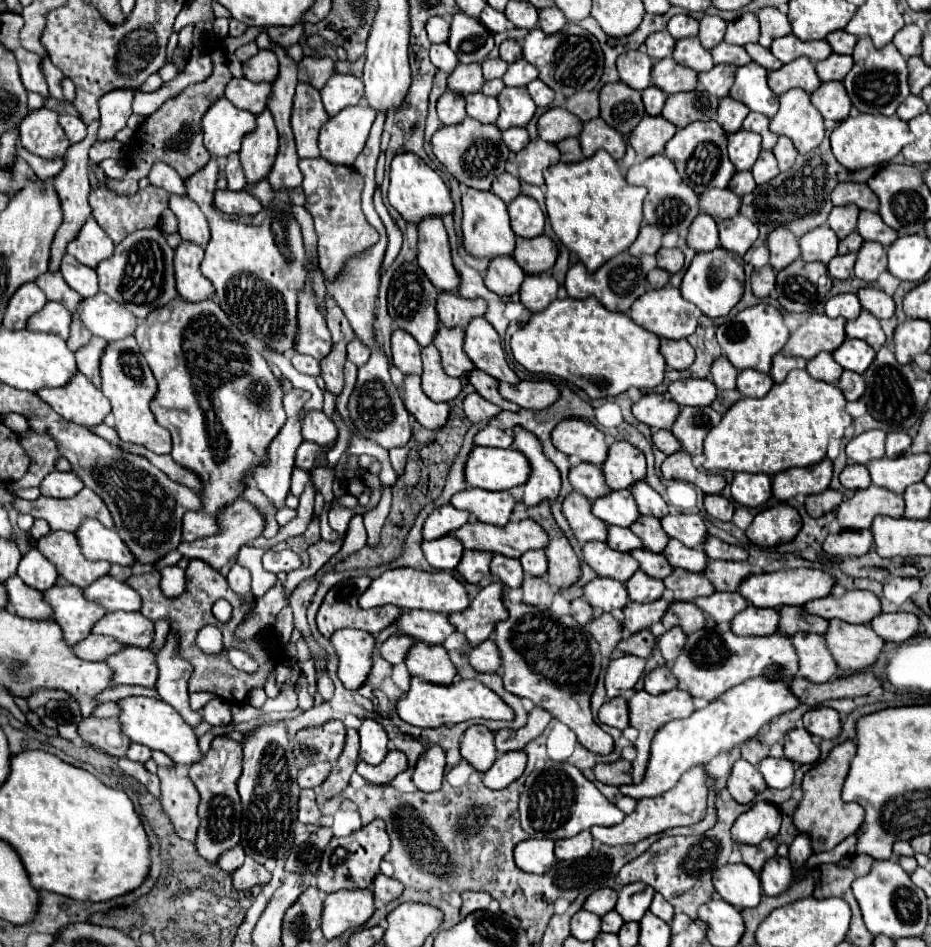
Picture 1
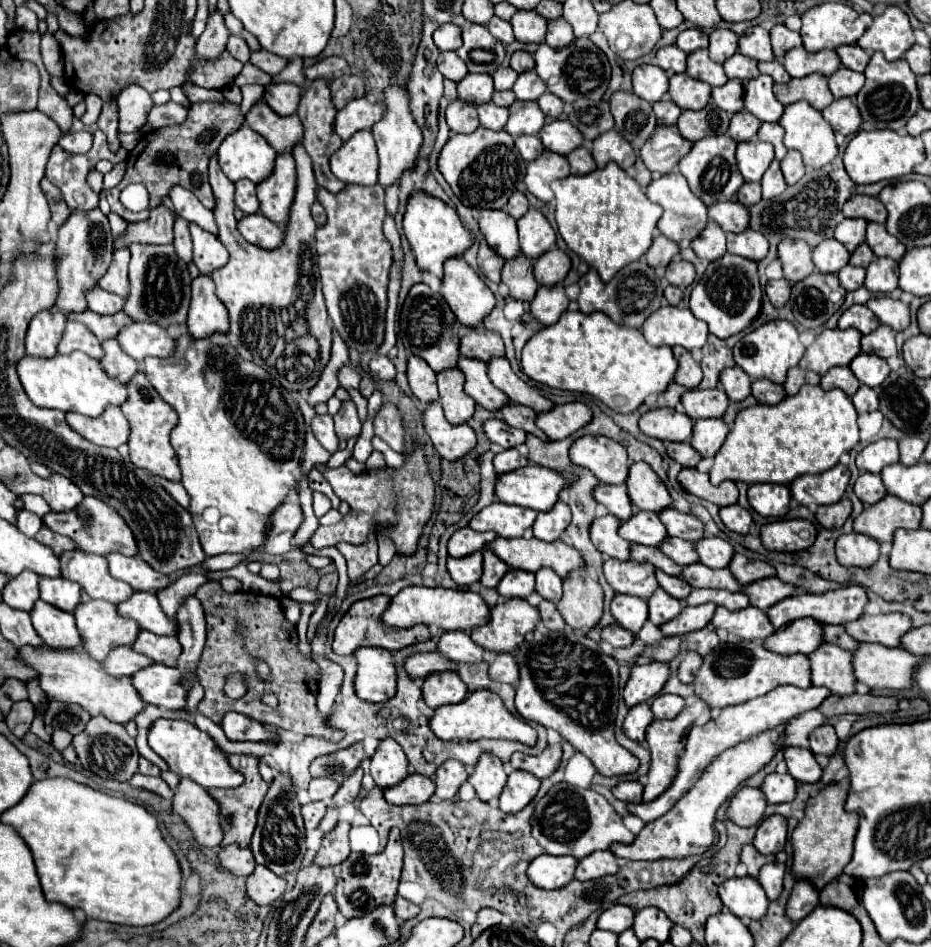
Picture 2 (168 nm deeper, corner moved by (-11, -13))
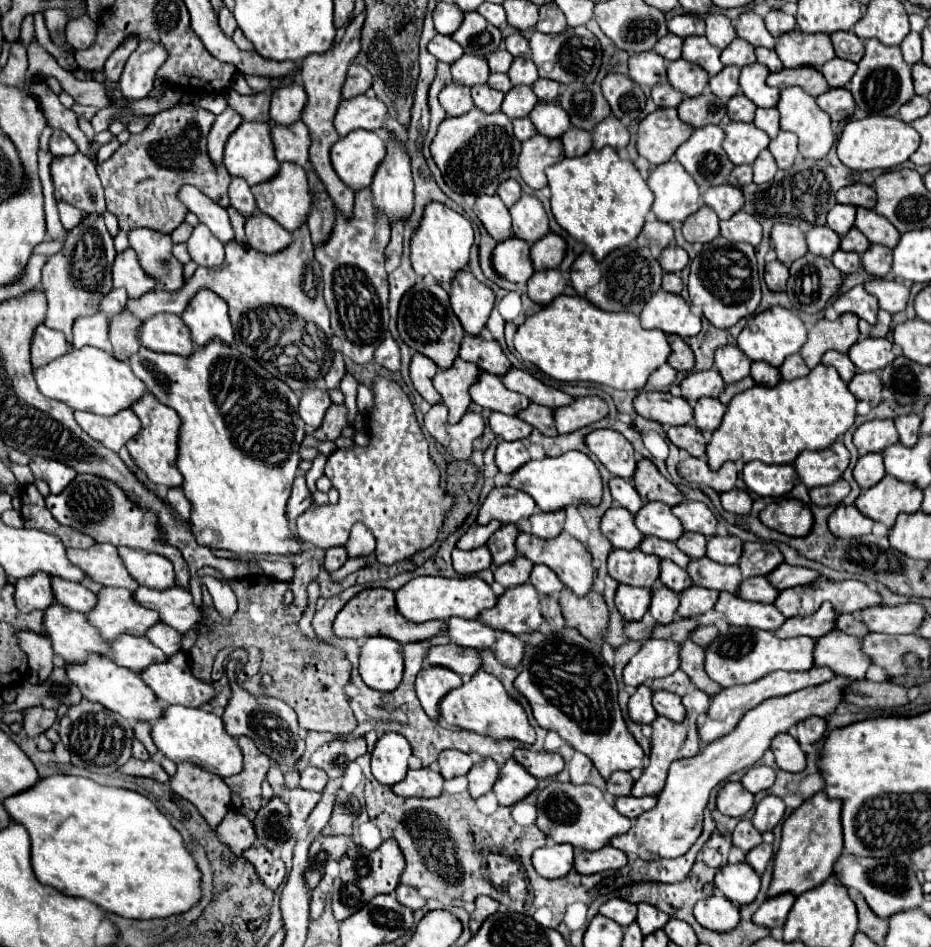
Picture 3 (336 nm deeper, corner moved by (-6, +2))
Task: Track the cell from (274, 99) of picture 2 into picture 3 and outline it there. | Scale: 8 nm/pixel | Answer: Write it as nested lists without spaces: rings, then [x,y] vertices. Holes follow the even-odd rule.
[[[289,84],[273,92],[271,100],[271,124],[291,126],[301,118],[301,112],[307,104],[307,94],[301,86]]]

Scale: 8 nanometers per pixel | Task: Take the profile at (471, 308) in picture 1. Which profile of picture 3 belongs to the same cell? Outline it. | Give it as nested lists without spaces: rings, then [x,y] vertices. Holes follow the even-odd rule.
[[[465,336],[459,356],[467,362],[477,364],[483,372],[505,376],[511,370],[511,362],[503,354],[501,346],[495,340],[483,340],[481,336]]]

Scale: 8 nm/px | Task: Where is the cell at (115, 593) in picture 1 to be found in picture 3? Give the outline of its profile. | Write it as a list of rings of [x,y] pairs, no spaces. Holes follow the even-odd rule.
[[[137,588],[135,598],[141,606],[161,614],[161,622],[169,624],[181,634],[189,630],[199,630],[203,622],[203,612],[193,604],[193,596],[185,588],[169,588],[167,592],[155,592],[149,588]]]

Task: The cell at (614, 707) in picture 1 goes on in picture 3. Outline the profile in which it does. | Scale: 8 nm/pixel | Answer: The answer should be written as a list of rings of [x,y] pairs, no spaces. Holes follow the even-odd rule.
[[[639,686],[635,690],[635,694],[631,696],[629,700],[629,714],[635,722],[639,724],[651,724],[655,718],[657,718],[657,712],[651,704],[651,696],[653,696],[653,690],[649,686]]]

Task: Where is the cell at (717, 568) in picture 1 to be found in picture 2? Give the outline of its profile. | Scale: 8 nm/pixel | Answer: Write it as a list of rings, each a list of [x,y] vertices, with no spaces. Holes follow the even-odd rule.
[[[766,577],[760,581],[748,583],[746,587],[742,587],[742,593],[748,595],[752,607],[758,607],[764,611],[774,603],[778,603],[780,599],[792,595],[794,587],[788,583],[782,583],[778,577]]]

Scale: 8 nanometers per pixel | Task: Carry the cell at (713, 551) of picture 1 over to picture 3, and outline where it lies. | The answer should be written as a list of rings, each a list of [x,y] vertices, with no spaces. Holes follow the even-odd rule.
[[[747,542],[739,568],[743,572],[743,578],[751,578],[751,576],[771,574],[779,564],[783,564],[783,554],[779,552],[779,548],[775,544]]]

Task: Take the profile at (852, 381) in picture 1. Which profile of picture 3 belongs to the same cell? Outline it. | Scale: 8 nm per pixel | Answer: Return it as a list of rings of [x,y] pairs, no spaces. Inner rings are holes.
[[[875,372],[869,374],[855,374],[853,380],[849,382],[849,390],[855,394],[857,400],[865,400],[871,406],[877,406],[883,398],[881,398],[881,390],[883,390],[883,382]]]

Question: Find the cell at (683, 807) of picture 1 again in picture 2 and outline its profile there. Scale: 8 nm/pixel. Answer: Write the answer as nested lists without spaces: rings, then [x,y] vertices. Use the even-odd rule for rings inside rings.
[[[778,727],[776,731],[768,731],[764,735],[756,735],[756,739],[748,739],[728,751],[724,751],[720,757],[712,761],[708,771],[704,771],[702,779],[696,781],[696,785],[660,819],[644,825],[644,829],[636,835],[634,843],[612,843],[610,851],[616,857],[622,859],[636,859],[636,861],[654,861],[664,857],[688,857],[688,855],[700,855],[704,853],[716,837],[714,829],[714,817],[718,807],[738,789],[738,785],[754,775],[762,765],[766,765],[774,753],[782,747],[778,741],[778,735],[784,731],[784,727]]]

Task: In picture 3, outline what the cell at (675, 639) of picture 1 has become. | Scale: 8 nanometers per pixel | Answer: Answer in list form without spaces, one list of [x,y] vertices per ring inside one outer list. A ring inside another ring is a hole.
[[[691,640],[681,644],[681,666],[679,668],[691,678],[695,688],[707,692],[707,696],[713,698],[721,690],[721,686],[711,682],[711,678],[703,670],[703,664],[705,664],[705,650],[703,648],[693,644]]]

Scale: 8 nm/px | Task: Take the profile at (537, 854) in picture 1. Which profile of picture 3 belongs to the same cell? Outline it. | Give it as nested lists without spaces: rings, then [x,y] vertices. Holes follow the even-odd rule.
[[[551,844],[533,852],[533,866],[539,876],[555,880],[573,870],[573,848],[569,844]]]

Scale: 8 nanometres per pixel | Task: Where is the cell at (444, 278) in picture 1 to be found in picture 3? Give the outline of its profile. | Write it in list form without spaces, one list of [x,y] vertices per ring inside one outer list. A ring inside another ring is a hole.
[[[467,270],[455,276],[449,286],[449,296],[451,308],[457,314],[463,330],[471,336],[479,336],[495,304],[493,290],[475,280],[475,276]]]

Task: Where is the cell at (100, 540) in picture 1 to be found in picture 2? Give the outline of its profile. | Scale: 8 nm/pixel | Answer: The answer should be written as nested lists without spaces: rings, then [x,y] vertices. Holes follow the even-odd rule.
[[[110,553],[106,555],[108,561],[108,571],[112,577],[130,583],[134,591],[150,591],[156,593],[168,585],[168,577],[154,571],[144,559],[138,555],[134,557],[124,557],[120,553]]]

